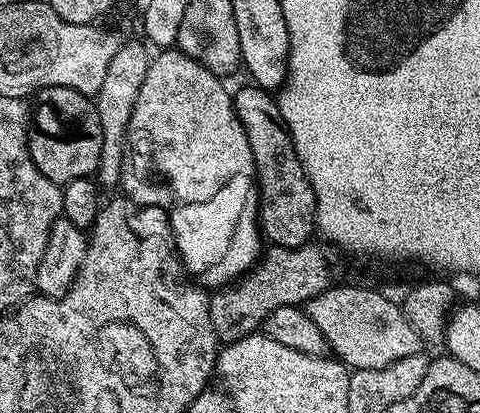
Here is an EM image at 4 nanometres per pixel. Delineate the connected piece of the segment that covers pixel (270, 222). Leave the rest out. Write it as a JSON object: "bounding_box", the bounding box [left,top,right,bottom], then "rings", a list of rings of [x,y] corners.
{"bounding_box":[232,83,317,247],"rings":[[[246,83],[238,93],[232,94],[232,98],[235,115],[239,119],[239,123],[243,123],[243,131],[247,131],[247,143],[251,143],[255,184],[259,194],[259,228],[264,240],[270,246],[299,247],[310,244],[312,237],[309,236],[315,233],[317,224],[315,191],[303,171],[301,160],[295,151],[289,130],[285,127],[283,115],[277,106],[276,96],[270,90],[261,89],[252,83]]]}

